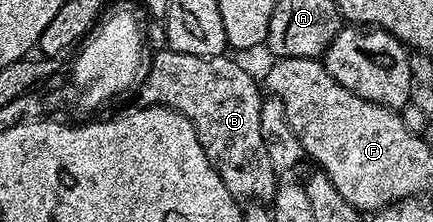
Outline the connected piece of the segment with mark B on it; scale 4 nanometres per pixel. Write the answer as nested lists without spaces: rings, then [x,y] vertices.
[[[158,50],[139,90],[139,103],[183,114],[193,123],[198,142],[231,194],[241,201],[269,203],[279,186],[279,175],[269,160],[261,134],[263,91],[252,75],[230,56],[185,55]]]

